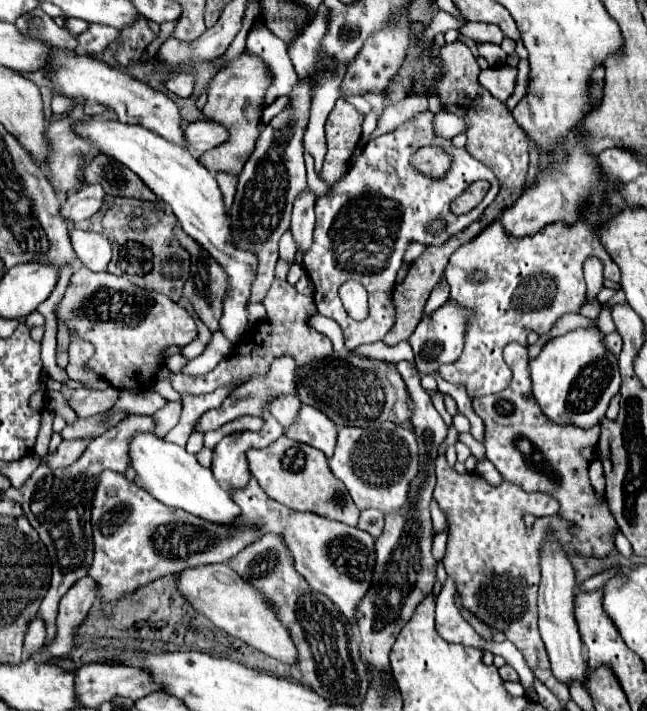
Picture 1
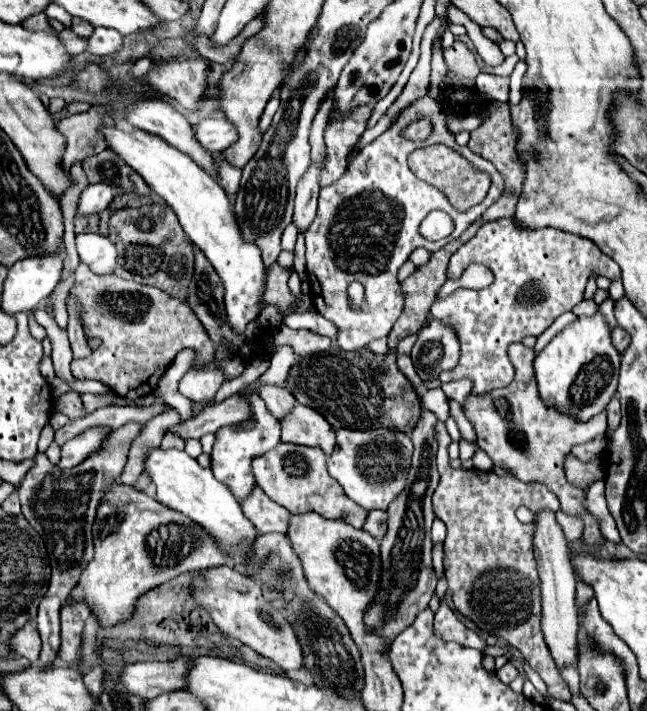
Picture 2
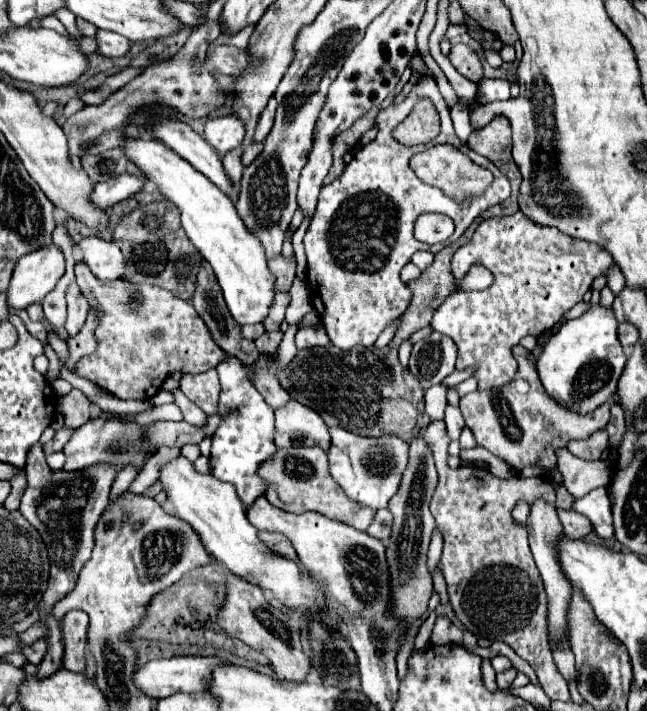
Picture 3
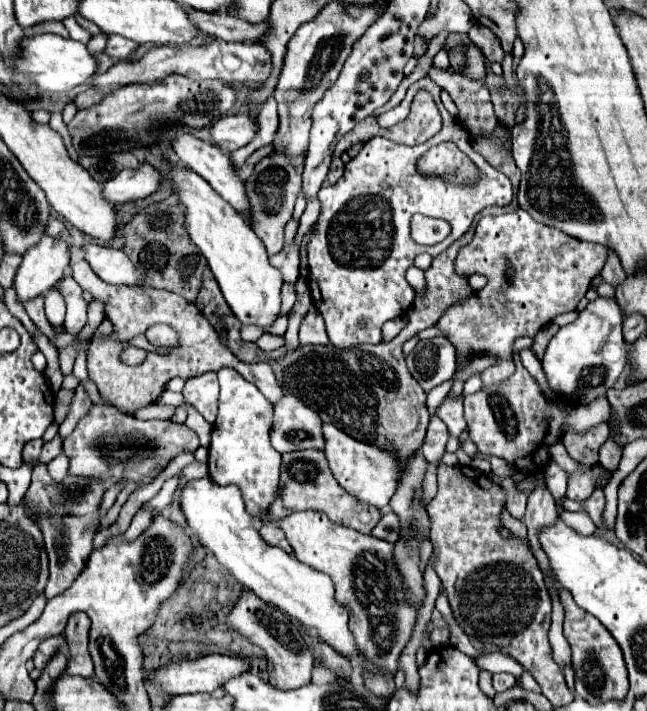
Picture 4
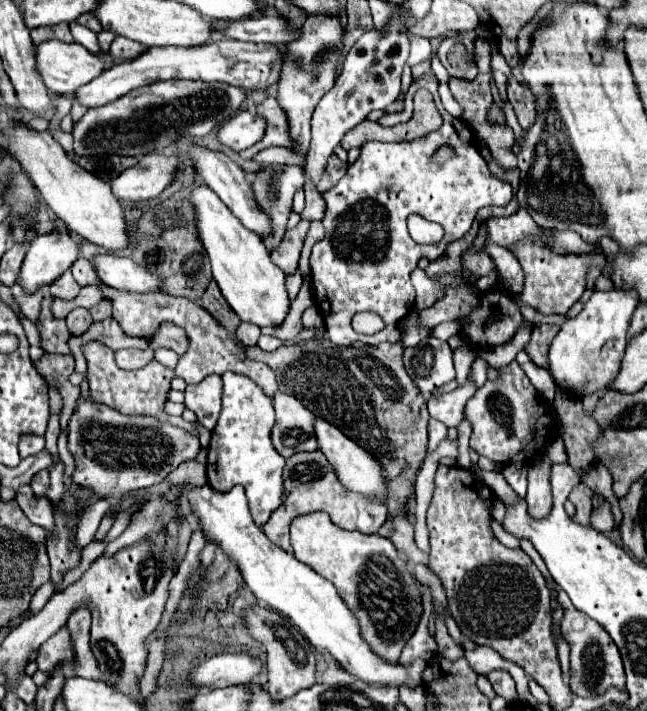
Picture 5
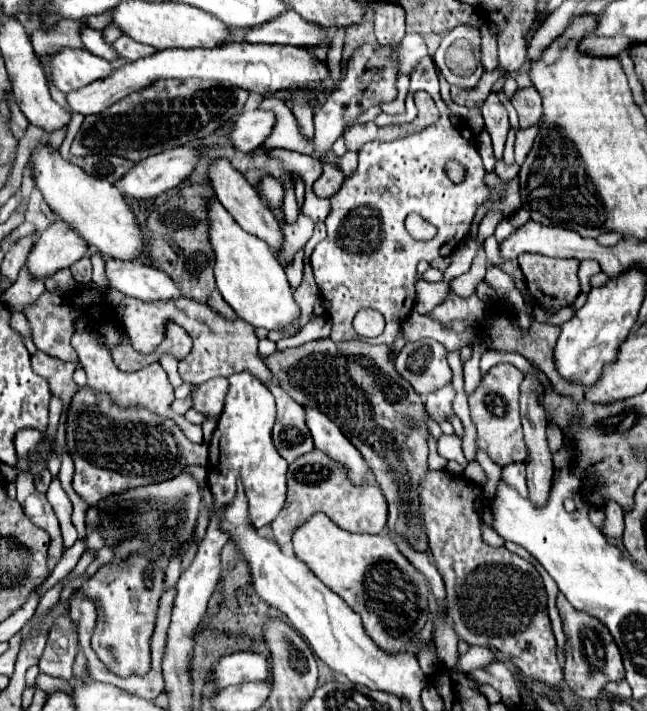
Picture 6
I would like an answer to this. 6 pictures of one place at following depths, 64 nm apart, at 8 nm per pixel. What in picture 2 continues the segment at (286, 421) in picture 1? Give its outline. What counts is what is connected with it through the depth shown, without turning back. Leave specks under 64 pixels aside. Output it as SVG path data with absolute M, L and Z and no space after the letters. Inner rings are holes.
M262 386L260 388L260 396L266 402L266 408L278 418L284 420L286 414L292 412L292 408L296 406L296 398L284 390L284 388L276 388L276 386Z

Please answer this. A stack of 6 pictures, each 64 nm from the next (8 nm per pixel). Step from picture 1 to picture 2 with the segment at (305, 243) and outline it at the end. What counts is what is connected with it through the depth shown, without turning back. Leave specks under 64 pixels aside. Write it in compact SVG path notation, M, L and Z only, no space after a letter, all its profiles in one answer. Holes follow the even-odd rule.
M310 164L308 172L304 174L304 180L300 180L300 188L296 190L292 222L296 224L300 234L306 234L308 226L312 224L312 218L316 216L316 200L318 200L318 190L320 190L320 184L318 184L320 170L322 170L322 164Z

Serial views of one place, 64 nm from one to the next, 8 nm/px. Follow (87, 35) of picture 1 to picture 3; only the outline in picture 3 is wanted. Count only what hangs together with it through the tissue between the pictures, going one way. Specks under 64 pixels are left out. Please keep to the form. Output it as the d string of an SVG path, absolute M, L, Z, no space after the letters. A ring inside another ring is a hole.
M98 30L96 34L96 52L102 56L124 56L130 48L130 40L108 30Z

